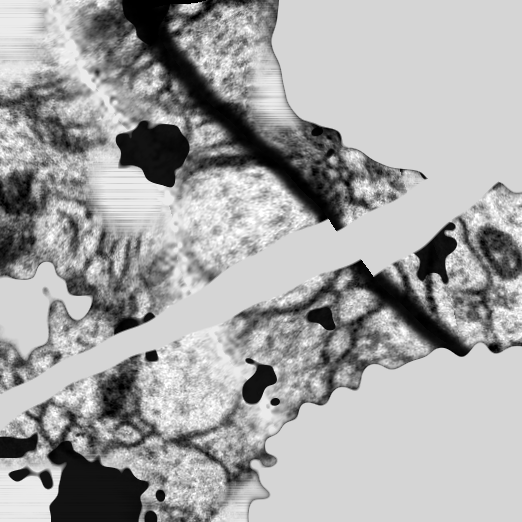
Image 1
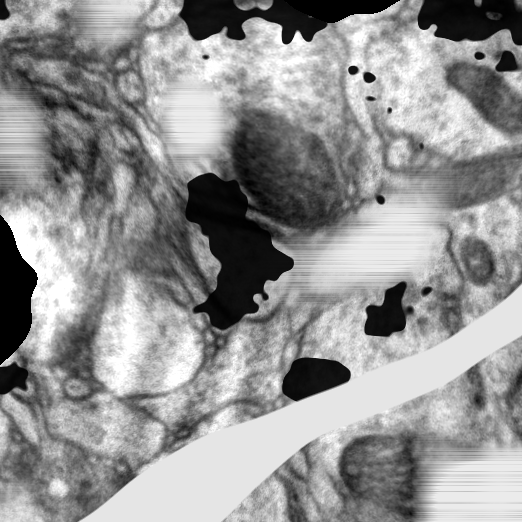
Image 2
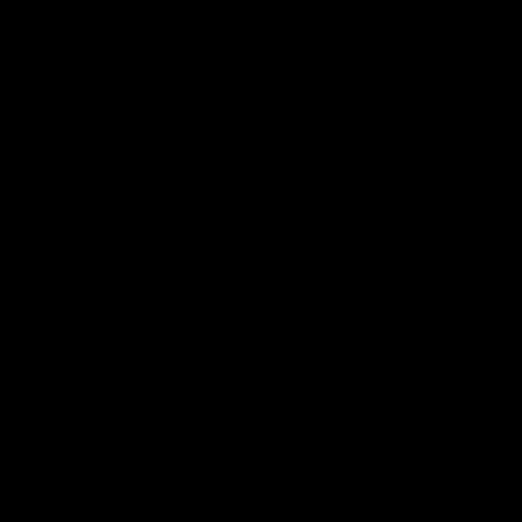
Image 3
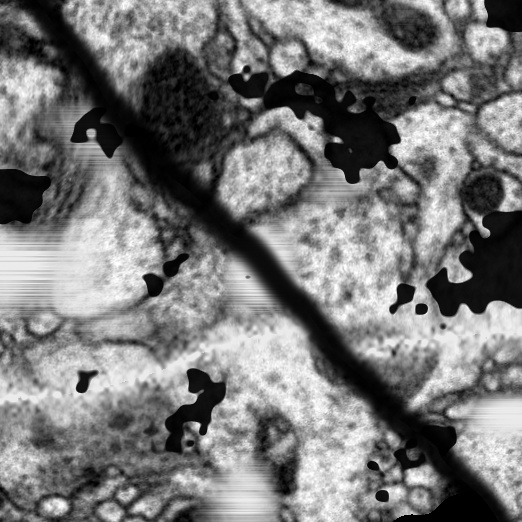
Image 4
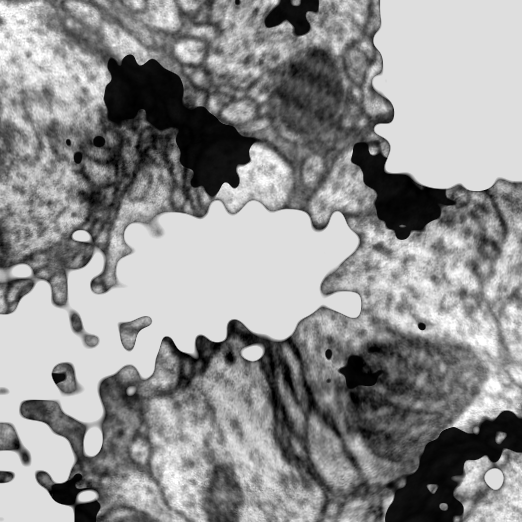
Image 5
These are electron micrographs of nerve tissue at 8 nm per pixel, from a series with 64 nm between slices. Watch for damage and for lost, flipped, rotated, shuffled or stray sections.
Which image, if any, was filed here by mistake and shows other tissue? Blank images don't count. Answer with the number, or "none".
none

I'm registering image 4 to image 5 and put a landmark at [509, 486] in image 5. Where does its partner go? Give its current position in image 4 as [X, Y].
[472, 448]

